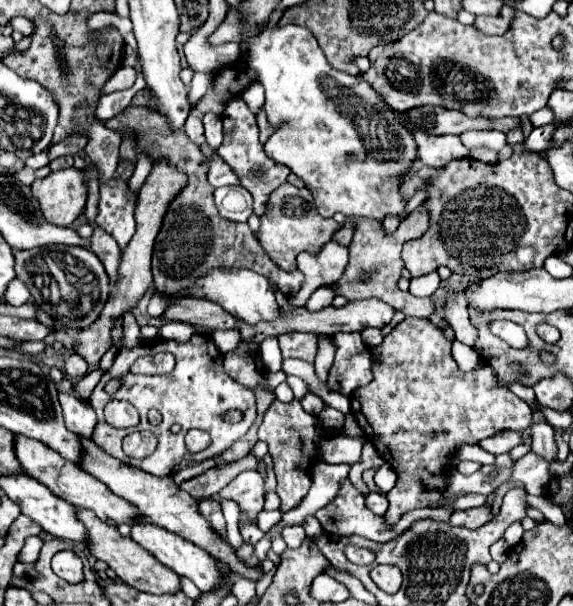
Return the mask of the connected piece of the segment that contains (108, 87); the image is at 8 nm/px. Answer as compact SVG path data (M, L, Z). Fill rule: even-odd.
M121 66L117 72L108 79L103 88L101 88L101 94L109 94L115 92L115 90L127 90L133 86L133 82L136 81L137 71L130 66Z

